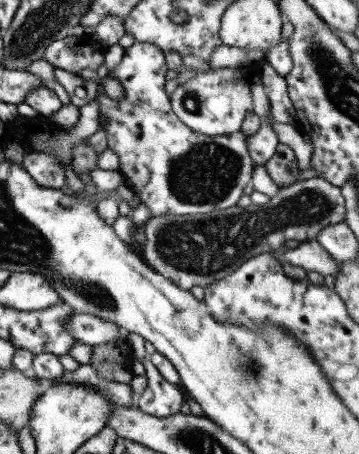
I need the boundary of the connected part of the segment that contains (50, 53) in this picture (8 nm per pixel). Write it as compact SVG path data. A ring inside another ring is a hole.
M67 36L47 46L44 60L53 67L73 74L83 69L97 72L101 64L105 64L106 46L97 36Z

